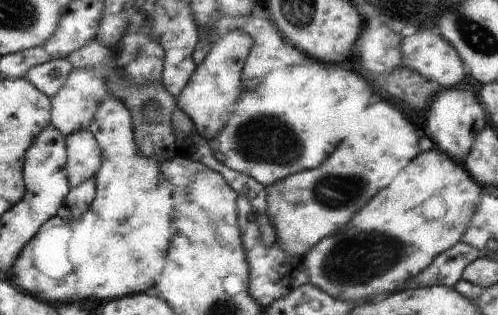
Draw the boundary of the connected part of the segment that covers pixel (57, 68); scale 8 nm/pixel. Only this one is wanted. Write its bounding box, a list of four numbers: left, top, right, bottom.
[25,59,72,98]

